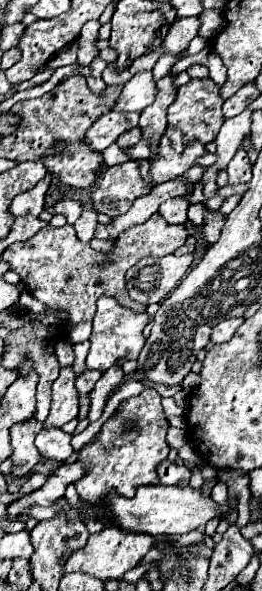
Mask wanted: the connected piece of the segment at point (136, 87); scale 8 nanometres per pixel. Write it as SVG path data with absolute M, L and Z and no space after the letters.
M142 70L124 84L124 90L114 106L116 112L142 112L156 98L156 82L152 70Z

